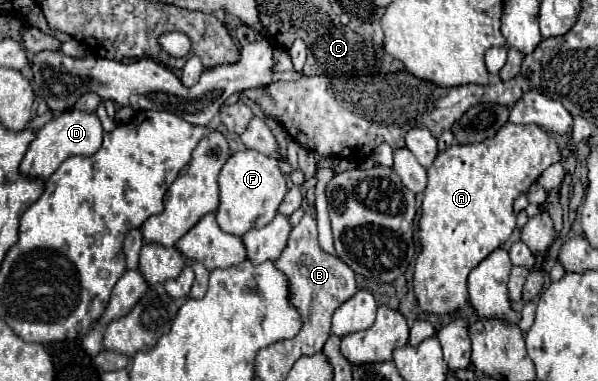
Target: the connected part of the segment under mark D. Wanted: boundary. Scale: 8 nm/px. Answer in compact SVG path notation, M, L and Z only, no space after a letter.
M84 110L60 112L44 128L38 130L36 140L30 144L20 164L20 172L26 176L50 178L66 158L76 156L76 154L92 156L96 150L100 150L102 138L104 138L104 130L100 126L100 118L96 116L96 112L84 112Z

